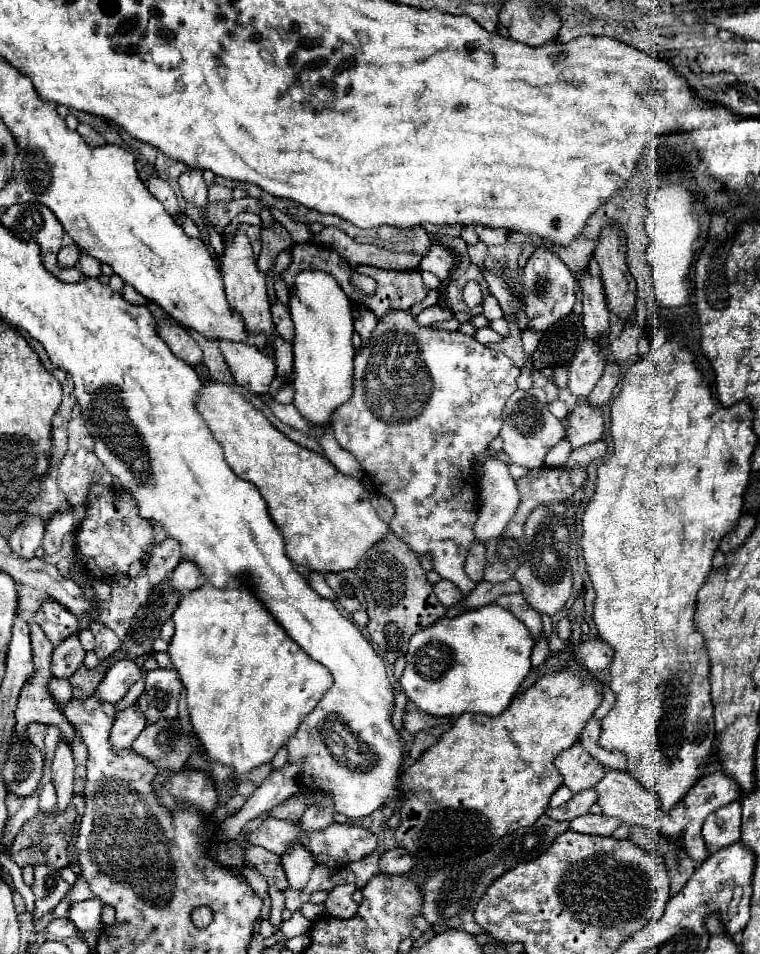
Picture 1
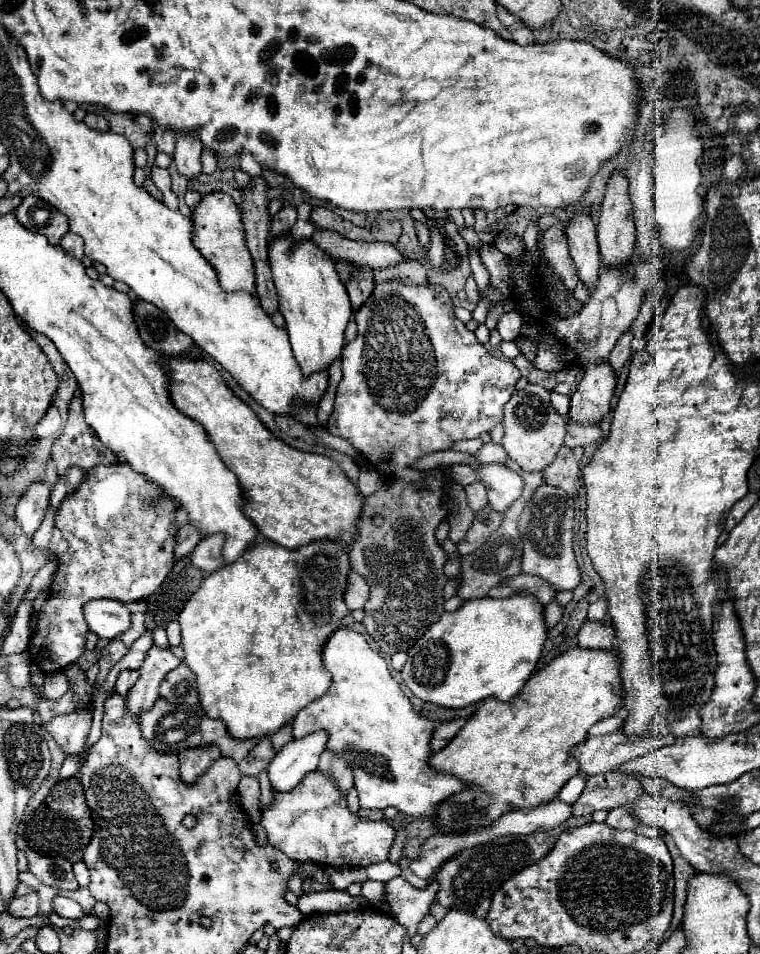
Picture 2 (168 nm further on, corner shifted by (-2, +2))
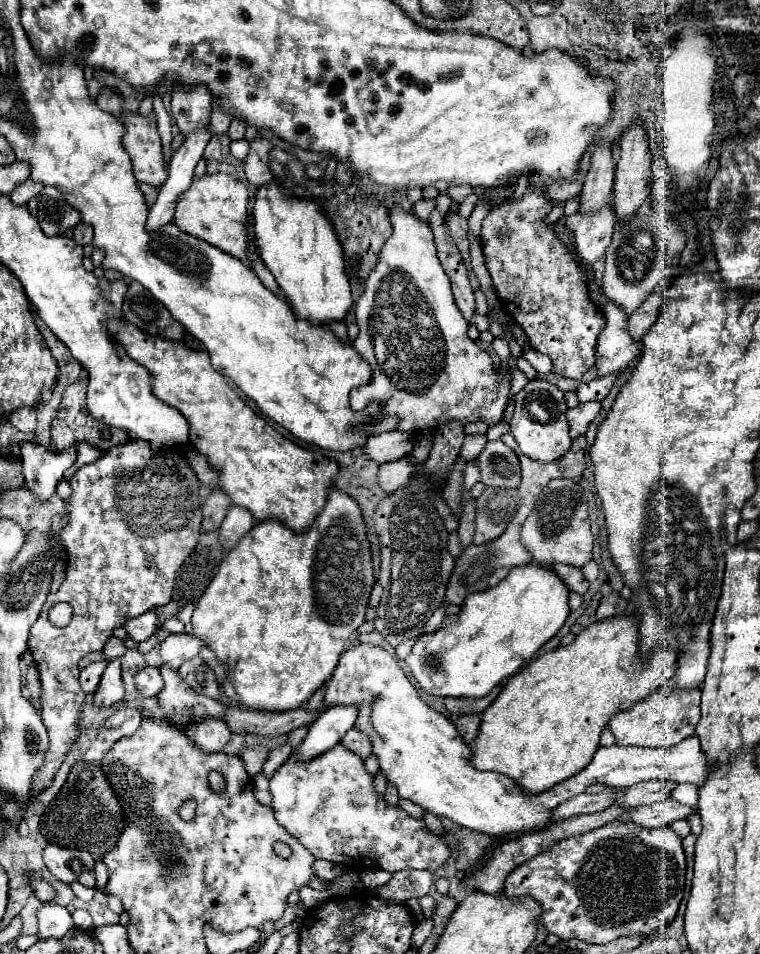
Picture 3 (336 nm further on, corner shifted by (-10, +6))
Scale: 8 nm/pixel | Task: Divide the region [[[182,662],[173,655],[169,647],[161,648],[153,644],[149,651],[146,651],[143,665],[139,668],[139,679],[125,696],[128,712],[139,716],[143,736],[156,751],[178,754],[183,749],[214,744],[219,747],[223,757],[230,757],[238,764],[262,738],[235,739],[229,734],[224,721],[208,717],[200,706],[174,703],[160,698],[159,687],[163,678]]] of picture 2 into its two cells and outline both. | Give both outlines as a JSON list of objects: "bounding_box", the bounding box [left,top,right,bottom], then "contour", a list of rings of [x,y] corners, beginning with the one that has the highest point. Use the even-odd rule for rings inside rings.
[{"bounding_box":[125,644,182,716],"contour":[[[153,644],[149,651],[146,651],[143,665],[139,668],[139,679],[125,696],[128,712],[141,716],[141,713],[148,711],[152,703],[160,698],[159,687],[163,678],[182,662],[173,655],[169,647],[161,648]]]},{"bounding_box":[139,698,262,764],"contour":[[[163,698],[156,699],[148,711],[141,713],[139,719],[145,739],[149,741],[154,750],[163,753],[178,754],[183,749],[214,744],[219,747],[223,757],[230,757],[238,764],[255,745],[262,741],[262,738],[235,739],[229,734],[224,721],[208,717],[200,706],[174,703]]]}]

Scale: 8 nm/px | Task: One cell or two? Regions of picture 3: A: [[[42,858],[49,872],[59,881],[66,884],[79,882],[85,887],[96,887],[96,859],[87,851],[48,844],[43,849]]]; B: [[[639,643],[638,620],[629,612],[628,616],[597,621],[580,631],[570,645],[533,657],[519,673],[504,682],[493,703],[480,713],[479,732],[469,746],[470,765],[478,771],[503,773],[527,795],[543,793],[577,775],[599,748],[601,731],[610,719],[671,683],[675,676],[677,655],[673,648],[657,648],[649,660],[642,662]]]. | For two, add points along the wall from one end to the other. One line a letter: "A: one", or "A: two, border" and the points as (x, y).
A: one
B: one

